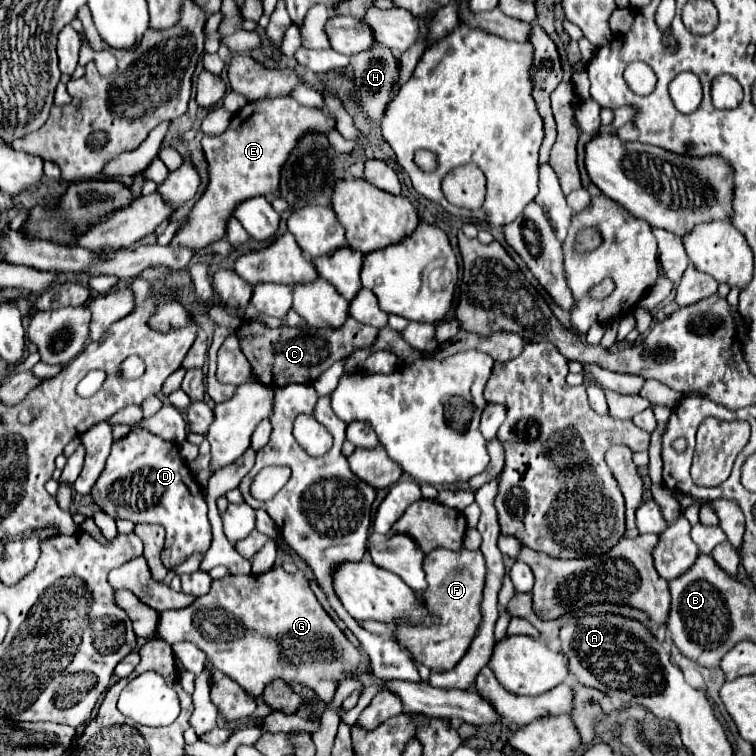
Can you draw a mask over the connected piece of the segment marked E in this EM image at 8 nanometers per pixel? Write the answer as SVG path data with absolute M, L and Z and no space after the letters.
M292 97L278 99L254 99L248 101L238 113L234 113L228 129L220 135L204 135L202 147L210 165L210 183L200 201L190 211L184 225L176 231L170 247L184 243L184 247L202 249L226 233L226 219L232 209L244 199L270 195L278 189L280 169L306 131L330 131L334 119L324 109L310 109L294 101Z

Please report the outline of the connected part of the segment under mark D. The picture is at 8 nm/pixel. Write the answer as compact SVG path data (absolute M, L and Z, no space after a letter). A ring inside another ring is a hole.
M148 431L128 433L124 439L112 445L112 453L108 457L106 469L96 481L92 489L94 501L100 505L104 513L114 519L128 519L132 523L158 523L166 529L166 547L162 551L162 563L170 569L174 565L184 563L194 553L206 553L212 545L212 527L208 521L208 505L204 501L204 489L198 485L186 463L178 455L178 445L164 441Z

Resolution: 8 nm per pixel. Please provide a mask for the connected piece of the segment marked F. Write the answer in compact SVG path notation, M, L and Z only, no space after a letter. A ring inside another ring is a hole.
M438 547L436 551L426 553L424 557L424 573L428 587L424 591L416 591L420 599L424 599L424 607L440 619L440 623L422 625L422 623L398 623L394 625L396 643L408 651L414 663L426 665L430 671L448 671L456 667L456 663L466 653L476 627L480 623L480 599L484 589L484 557L480 551L448 551Z

